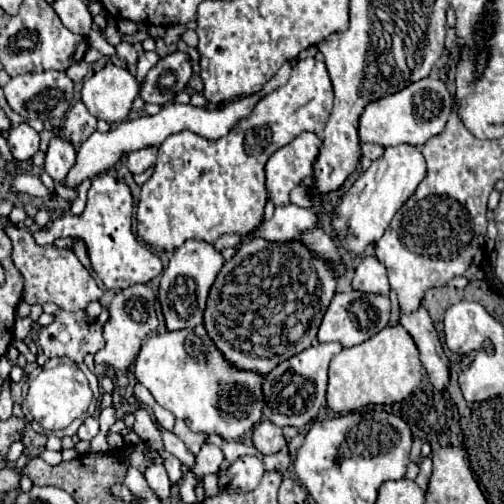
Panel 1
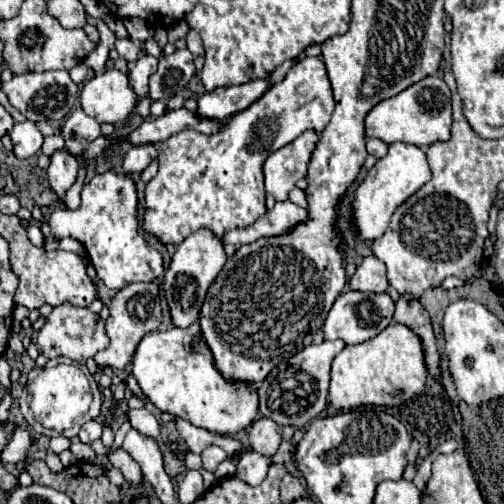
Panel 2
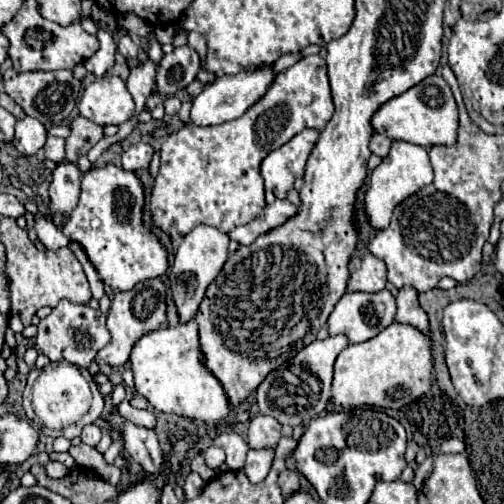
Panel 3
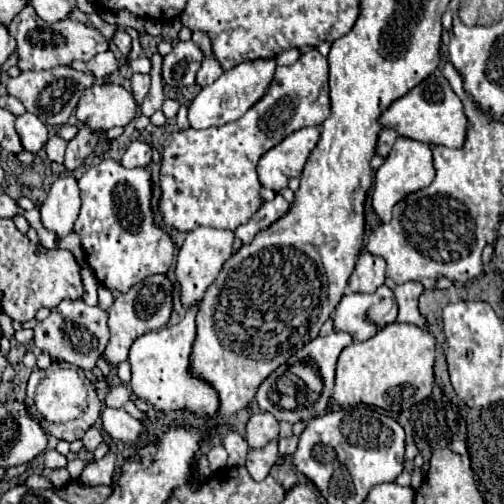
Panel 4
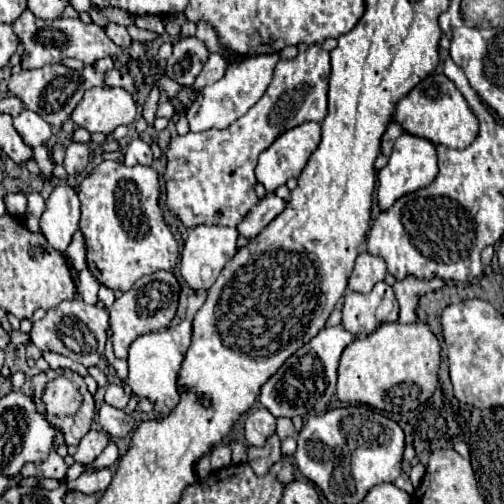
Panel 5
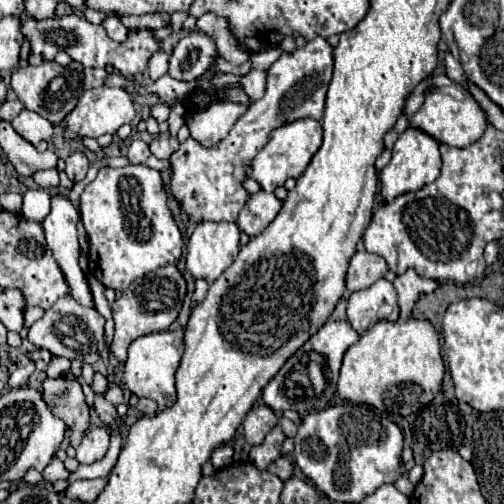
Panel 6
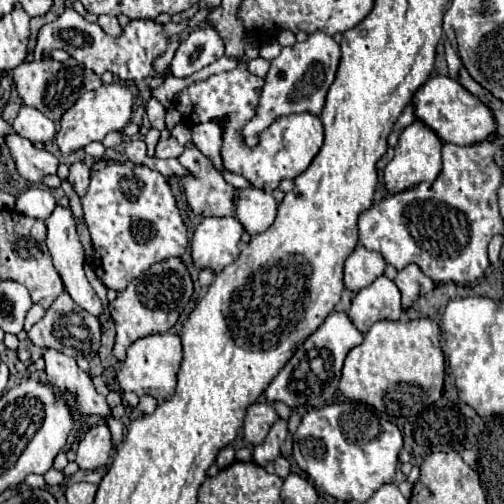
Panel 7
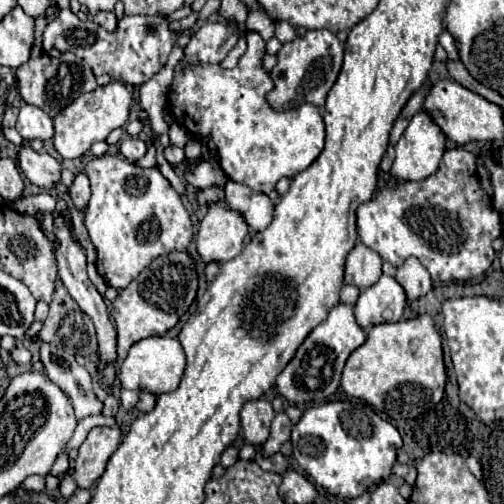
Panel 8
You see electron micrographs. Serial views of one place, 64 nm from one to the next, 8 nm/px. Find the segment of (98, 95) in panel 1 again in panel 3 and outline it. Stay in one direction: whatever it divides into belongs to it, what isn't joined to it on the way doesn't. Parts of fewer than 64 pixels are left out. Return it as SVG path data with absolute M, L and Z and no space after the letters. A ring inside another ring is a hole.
M104 76L84 88L78 108L84 118L100 126L118 126L134 114L134 100L120 76Z

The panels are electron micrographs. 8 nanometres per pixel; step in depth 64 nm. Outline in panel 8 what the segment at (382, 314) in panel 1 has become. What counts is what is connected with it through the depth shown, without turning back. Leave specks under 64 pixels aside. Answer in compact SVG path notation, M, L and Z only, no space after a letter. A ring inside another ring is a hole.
M382 274L376 284L360 292L354 304L354 316L356 316L356 322L364 328L364 332L368 332L372 326L384 322L382 312L386 308L392 310L392 318L390 318L392 322L400 320L404 306L406 306L406 294L402 286L394 278Z

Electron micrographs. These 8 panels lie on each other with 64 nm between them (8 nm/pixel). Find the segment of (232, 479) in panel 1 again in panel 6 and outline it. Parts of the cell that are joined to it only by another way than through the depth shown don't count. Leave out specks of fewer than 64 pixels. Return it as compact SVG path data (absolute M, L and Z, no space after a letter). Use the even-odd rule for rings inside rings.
M276 426L266 440L260 446L254 446L248 454L250 462L258 468L258 470L266 470L268 464L272 464L274 460L278 460L282 456L282 442L284 442L284 434L282 430Z

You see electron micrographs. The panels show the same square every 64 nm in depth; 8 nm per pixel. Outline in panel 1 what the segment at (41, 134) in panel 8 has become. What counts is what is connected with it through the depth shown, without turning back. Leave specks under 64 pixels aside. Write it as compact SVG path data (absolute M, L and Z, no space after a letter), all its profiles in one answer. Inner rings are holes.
M20 124L8 132L8 146L18 162L30 160L38 152L38 144L40 144L38 132L28 124Z

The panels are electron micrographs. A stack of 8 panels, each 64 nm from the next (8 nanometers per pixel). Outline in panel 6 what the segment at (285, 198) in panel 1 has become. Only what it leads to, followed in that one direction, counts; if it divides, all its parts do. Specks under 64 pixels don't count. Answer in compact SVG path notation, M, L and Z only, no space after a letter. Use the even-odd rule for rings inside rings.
M302 118L302 120L290 122L274 130L270 142L256 154L256 158L252 160L250 178L256 180L262 186L262 190L274 192L278 186L284 186L288 178L298 178L306 170L310 158L320 148L320 144L322 144L322 124L318 120Z

